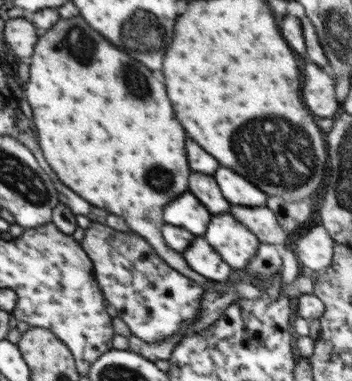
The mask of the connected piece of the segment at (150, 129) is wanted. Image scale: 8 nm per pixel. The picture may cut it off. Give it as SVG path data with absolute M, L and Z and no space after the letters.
M81 16L60 19L55 23L38 38L33 54L26 61L31 70L25 88L27 102L33 108L33 122L41 150L59 180L93 206L121 216L132 232L148 241L153 250L179 274L195 283L203 281L203 277L187 264L182 253L167 246L162 235L165 223L163 208L189 190L187 182L193 171L185 154L185 132L173 116L171 102L159 78L155 78L147 66L131 60L131 56L107 42Z

